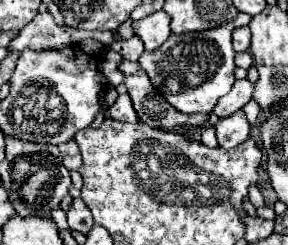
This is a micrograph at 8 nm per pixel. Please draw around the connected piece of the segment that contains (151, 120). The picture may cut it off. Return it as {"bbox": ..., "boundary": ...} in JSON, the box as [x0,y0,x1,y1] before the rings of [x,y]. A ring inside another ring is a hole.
{"bbox":[120,61,210,129],"boundary":[[[120,61],[120,71],[124,73],[124,85],[128,87],[134,109],[142,123],[146,123],[150,127],[158,127],[158,129],[172,129],[176,125],[200,127],[208,121],[210,115],[206,115],[206,113],[184,115],[184,113],[168,107],[166,99],[152,87],[148,75],[140,69],[138,63]]]}

